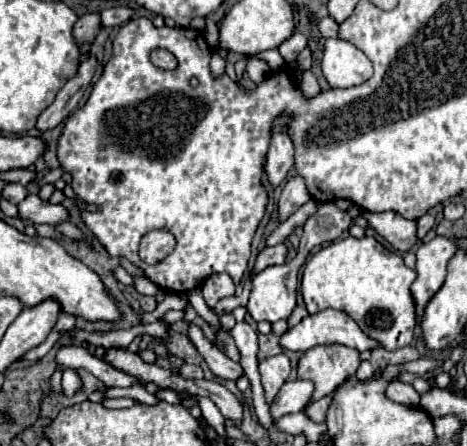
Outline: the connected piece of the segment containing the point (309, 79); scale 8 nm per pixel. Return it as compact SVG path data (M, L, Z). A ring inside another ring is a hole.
M309 70L309 72L303 72L301 90L303 90L303 92L305 92L305 96L309 96L309 98L321 92L321 88L319 88L319 82L317 82L317 78L315 78L315 74L313 74L311 70Z

